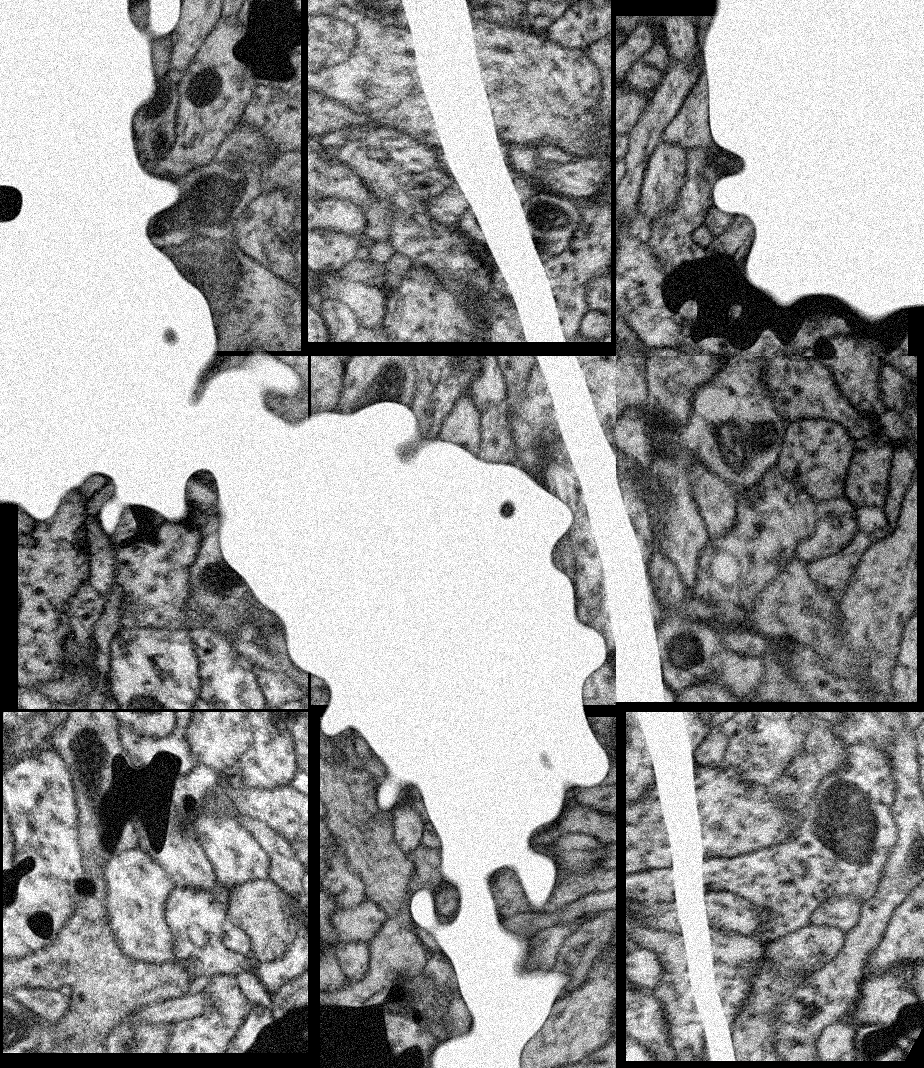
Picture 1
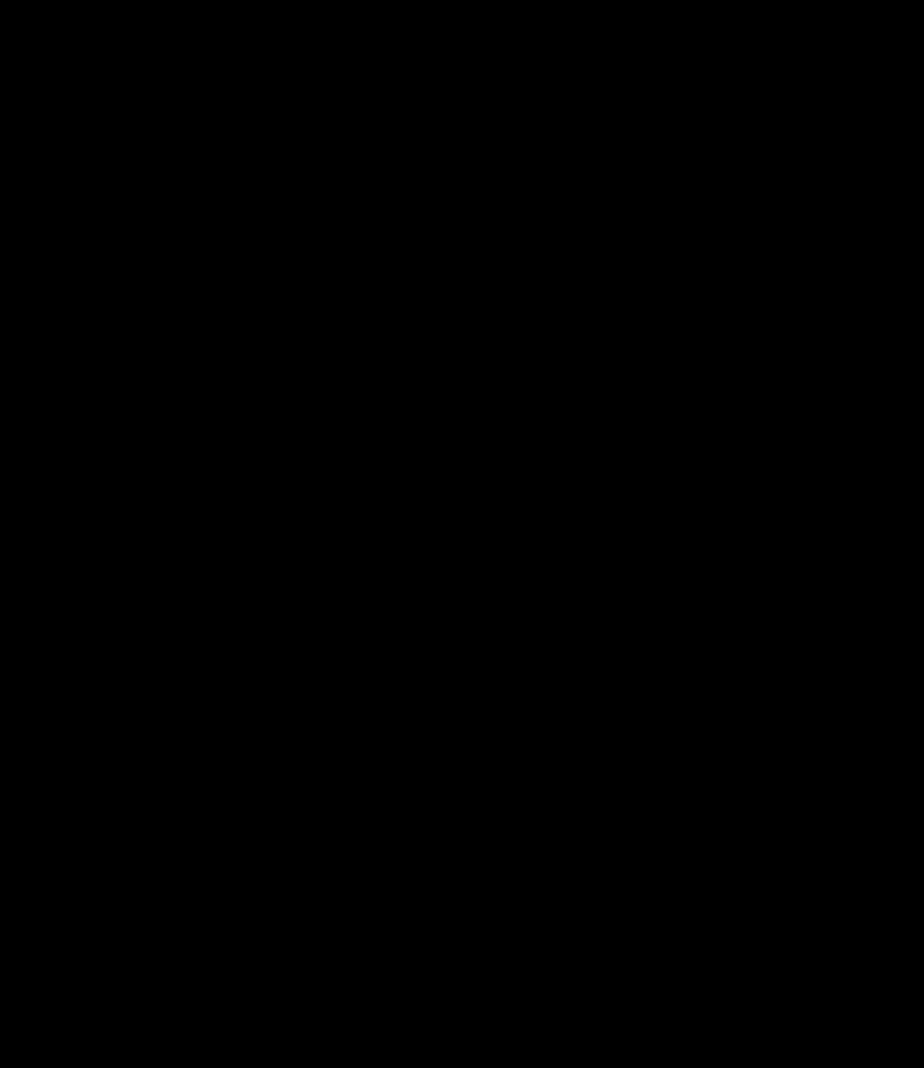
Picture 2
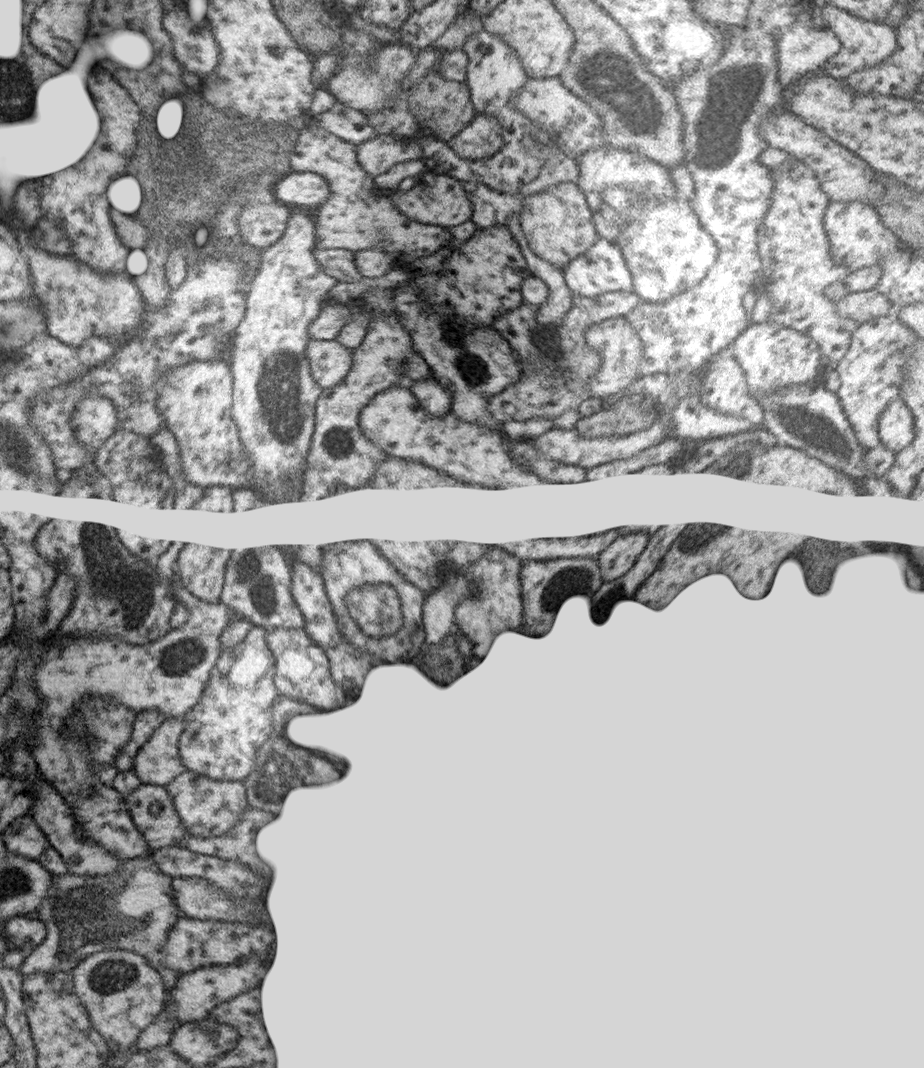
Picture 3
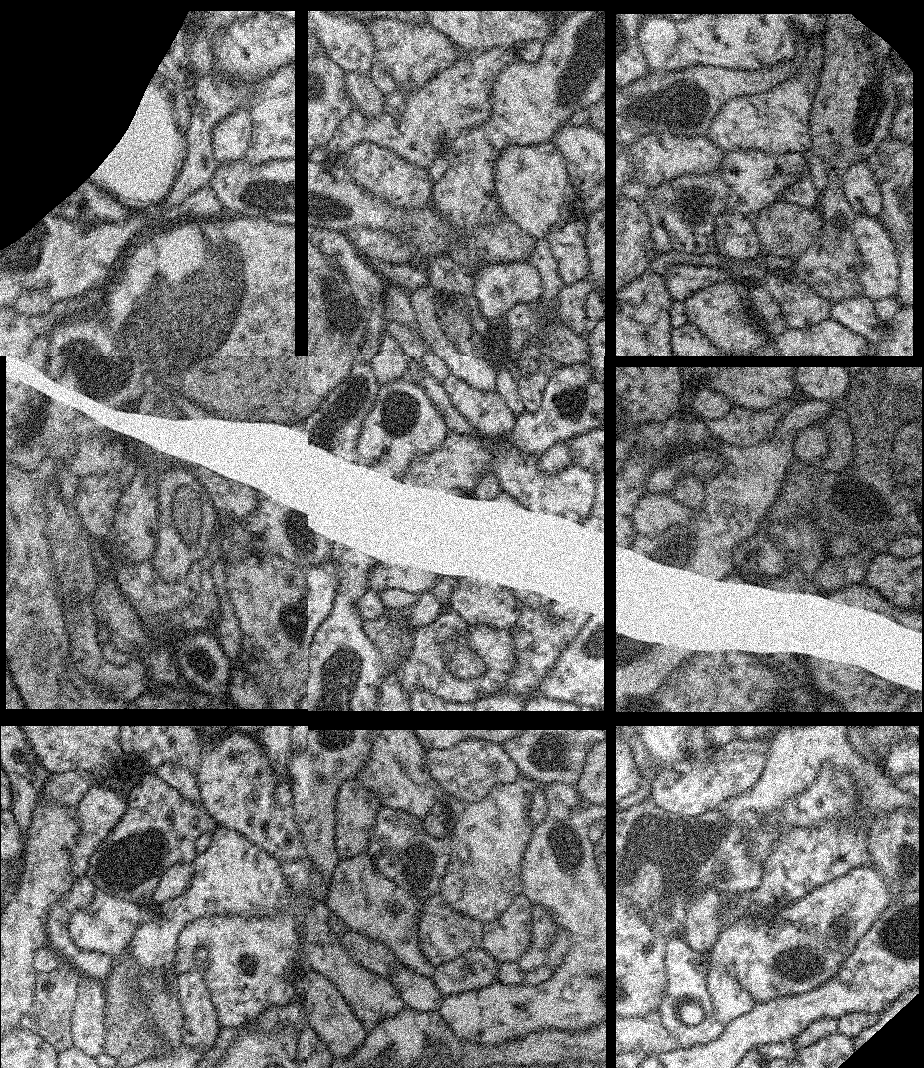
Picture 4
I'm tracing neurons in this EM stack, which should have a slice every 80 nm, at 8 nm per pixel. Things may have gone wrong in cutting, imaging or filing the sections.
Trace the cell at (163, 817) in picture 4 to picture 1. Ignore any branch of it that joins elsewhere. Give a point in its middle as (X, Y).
(704, 186)

